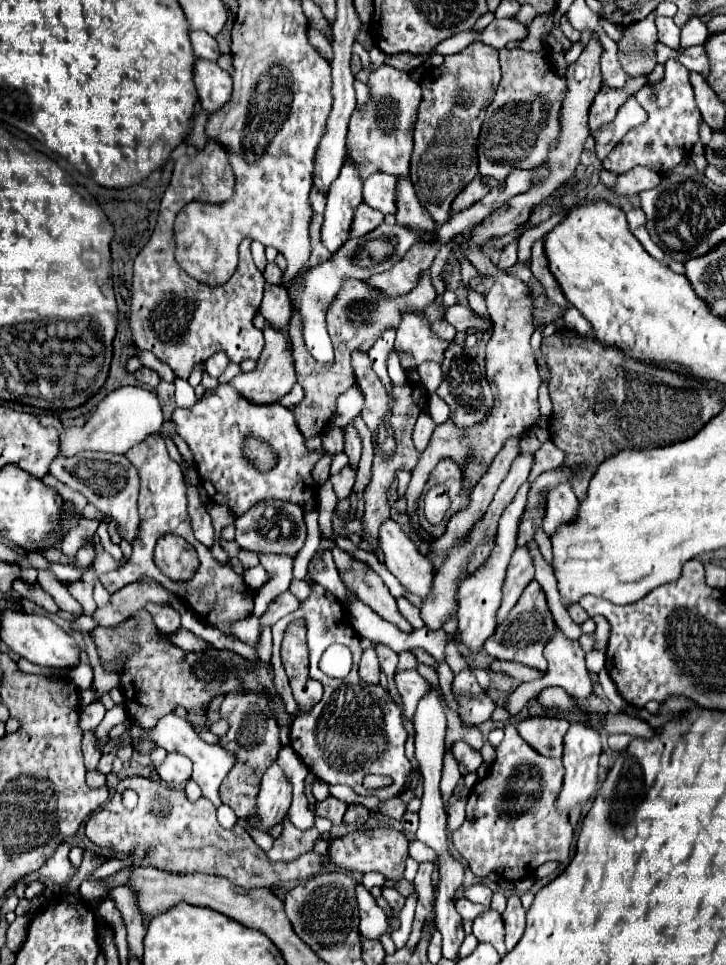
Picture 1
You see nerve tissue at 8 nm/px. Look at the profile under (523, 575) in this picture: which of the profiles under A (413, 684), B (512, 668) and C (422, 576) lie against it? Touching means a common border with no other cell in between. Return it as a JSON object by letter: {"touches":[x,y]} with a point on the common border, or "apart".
{"A":"apart","B":"apart","C":"apart"}

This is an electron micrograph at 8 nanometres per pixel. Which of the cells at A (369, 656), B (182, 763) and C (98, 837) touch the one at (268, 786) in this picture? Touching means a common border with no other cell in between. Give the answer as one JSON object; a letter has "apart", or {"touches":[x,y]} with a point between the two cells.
{"A":"apart","B":"apart","C":{"touches":[242,827]}}

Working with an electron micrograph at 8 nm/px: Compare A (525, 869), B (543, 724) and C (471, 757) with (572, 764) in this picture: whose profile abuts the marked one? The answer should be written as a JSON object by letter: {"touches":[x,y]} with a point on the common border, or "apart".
{"A":{"touches":[561,787]},"B":{"touches":[563,739]},"C":"apart"}

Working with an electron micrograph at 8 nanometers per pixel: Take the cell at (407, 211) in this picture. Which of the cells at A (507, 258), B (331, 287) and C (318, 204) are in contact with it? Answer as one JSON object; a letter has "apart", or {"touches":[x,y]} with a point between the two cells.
{"A":"apart","B":{"touches":[409,228]},"C":"apart"}

